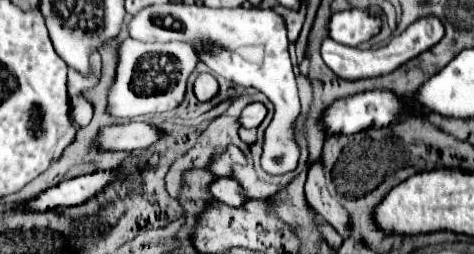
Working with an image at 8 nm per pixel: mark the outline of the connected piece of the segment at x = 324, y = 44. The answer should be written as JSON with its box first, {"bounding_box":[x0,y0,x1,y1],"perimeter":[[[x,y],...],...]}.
{"bounding_box":[321,17,443,79],"perimeter":[[[427,17],[427,19],[415,21],[413,25],[409,25],[405,29],[405,33],[401,33],[399,37],[393,37],[385,47],[377,47],[377,49],[347,47],[347,45],[341,45],[341,43],[335,43],[333,39],[323,39],[321,41],[321,57],[323,57],[325,65],[335,75],[339,75],[343,79],[369,79],[369,77],[381,77],[381,75],[395,71],[405,61],[409,61],[409,59],[417,57],[419,53],[427,51],[429,47],[433,47],[441,37],[443,37],[441,21],[435,19],[435,17]]]}

